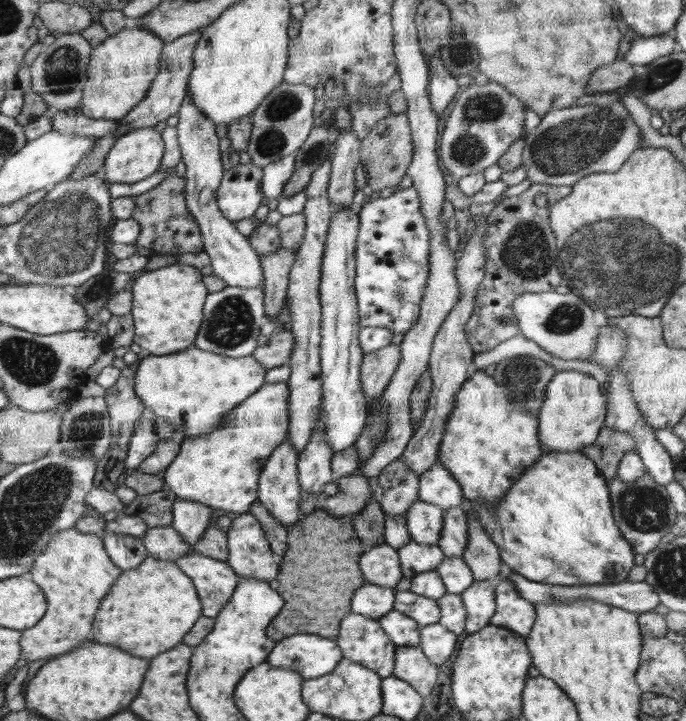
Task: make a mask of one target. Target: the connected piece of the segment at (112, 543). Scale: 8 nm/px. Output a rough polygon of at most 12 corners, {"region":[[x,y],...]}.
{"region":[[102,531],[106,552],[125,570],[145,562],[143,537]]}

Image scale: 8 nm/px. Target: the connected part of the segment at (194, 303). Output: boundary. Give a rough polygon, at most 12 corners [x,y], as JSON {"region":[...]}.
{"region":[[173,261],[129,285],[133,342],[152,355],[196,345],[209,294]]}

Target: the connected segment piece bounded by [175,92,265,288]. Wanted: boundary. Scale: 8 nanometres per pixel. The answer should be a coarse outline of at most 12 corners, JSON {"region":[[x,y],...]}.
{"region":[[188,92],[177,142],[189,212],[212,273],[264,287],[247,237],[217,206],[224,176],[214,122]]}

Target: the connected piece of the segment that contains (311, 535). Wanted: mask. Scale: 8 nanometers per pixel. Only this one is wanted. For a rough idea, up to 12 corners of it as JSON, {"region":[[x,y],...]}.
{"region":[[352,515],[286,530],[268,635],[336,642],[365,584]]}

